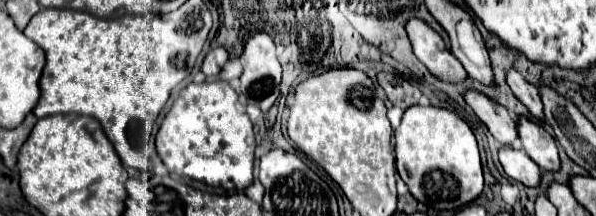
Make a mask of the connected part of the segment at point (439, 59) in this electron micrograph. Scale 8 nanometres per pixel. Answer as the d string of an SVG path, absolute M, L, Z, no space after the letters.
M408 21L406 31L412 41L416 57L426 65L426 69L434 77L446 83L462 83L468 77L460 61L446 49L442 37L424 21Z

